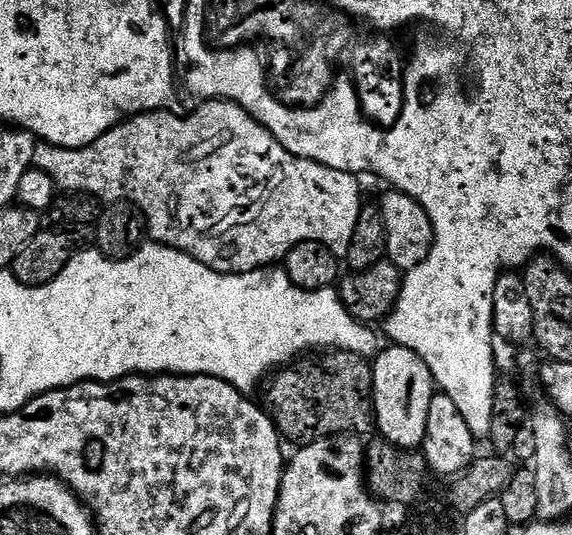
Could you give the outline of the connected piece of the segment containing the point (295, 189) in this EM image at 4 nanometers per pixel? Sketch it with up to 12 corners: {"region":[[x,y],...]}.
{"region":[[243,106],[39,144],[59,191],[134,203],[221,274],[345,256],[355,175]]}

